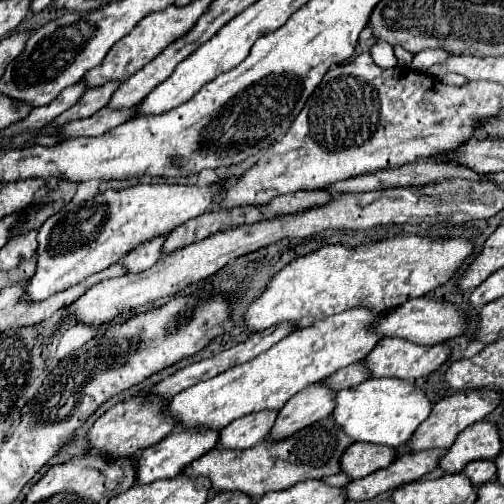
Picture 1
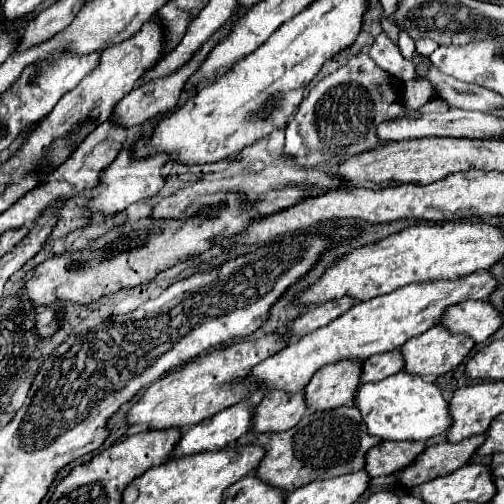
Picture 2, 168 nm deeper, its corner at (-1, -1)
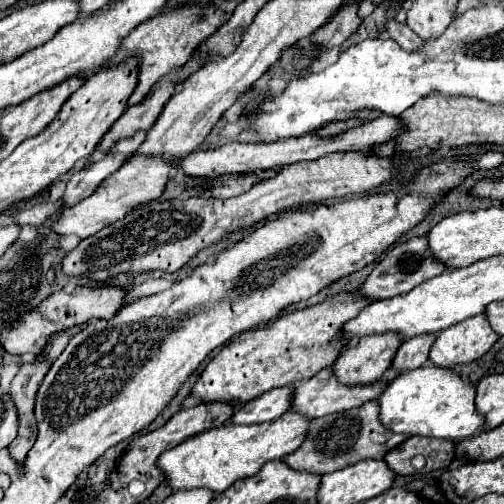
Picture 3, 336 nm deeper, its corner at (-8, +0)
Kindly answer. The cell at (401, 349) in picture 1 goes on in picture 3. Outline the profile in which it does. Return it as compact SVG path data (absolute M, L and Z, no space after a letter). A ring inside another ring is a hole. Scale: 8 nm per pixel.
M474 315L438 333L430 349L430 361L438 367L464 365L488 353L496 341L498 335L492 331L486 315Z

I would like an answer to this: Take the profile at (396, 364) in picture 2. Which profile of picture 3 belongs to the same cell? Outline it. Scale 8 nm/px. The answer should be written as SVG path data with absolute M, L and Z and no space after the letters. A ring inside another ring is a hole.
M420 335L416 339L408 339L398 349L398 353L396 353L394 361L392 361L392 367L398 369L398 371L418 369L420 365L426 363L434 339L436 339L436 335Z

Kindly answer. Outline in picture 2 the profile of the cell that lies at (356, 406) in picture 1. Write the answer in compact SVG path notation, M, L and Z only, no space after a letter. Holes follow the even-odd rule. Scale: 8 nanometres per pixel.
M397 372L375 384L359 384L355 392L355 404L369 428L369 434L381 440L427 440L431 436L439 436L447 432L447 428L451 426L449 408L447 408L449 404L443 400L441 390L433 382L425 382L423 378L407 374L407 372Z

